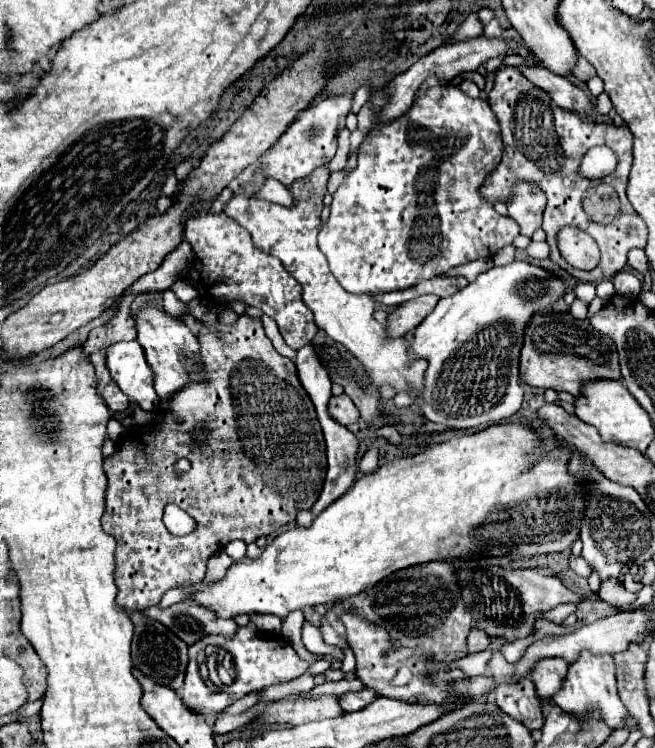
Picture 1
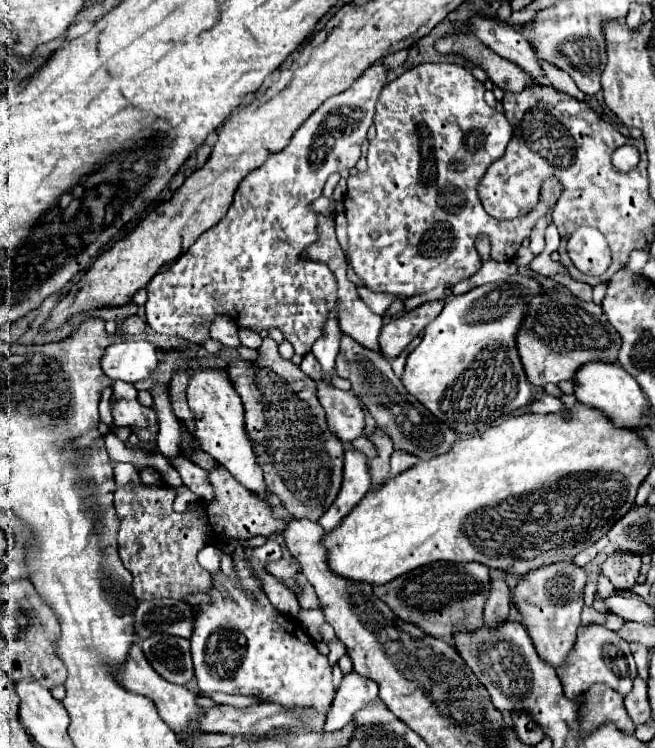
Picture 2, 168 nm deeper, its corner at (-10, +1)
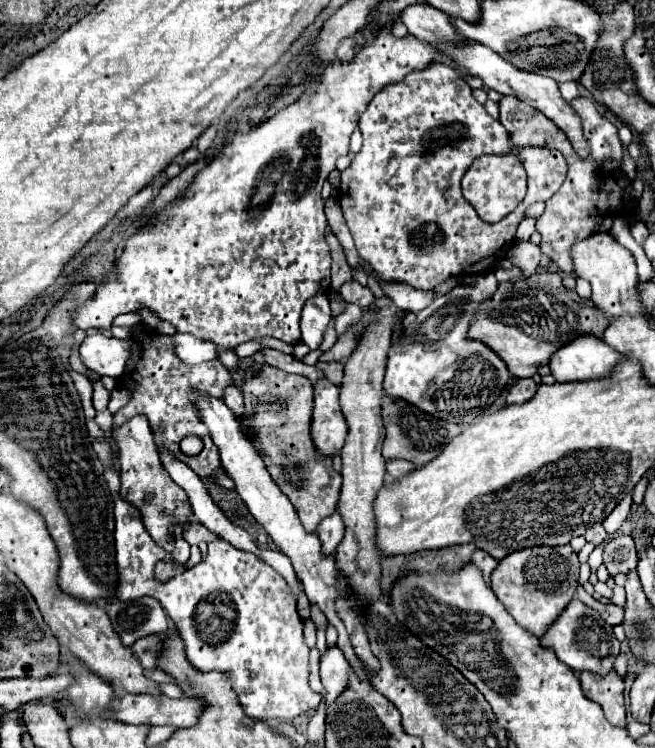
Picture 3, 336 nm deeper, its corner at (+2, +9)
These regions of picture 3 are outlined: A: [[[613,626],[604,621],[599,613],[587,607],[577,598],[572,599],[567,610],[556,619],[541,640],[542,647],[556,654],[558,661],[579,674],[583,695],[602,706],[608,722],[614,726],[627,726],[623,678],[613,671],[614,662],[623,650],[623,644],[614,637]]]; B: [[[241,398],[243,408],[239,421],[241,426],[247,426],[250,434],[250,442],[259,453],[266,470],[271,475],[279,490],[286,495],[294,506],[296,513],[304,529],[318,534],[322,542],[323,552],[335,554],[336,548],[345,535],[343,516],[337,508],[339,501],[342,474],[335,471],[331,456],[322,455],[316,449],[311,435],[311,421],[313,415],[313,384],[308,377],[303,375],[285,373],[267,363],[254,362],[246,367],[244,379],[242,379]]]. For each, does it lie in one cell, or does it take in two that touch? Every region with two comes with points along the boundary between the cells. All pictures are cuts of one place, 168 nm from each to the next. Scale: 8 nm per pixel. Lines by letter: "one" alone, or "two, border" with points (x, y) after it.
A: two, border (612, 671), (602, 675), (583, 670), (579, 674)
B: two, border (337, 509), (325, 515), (319, 521), (315, 532)

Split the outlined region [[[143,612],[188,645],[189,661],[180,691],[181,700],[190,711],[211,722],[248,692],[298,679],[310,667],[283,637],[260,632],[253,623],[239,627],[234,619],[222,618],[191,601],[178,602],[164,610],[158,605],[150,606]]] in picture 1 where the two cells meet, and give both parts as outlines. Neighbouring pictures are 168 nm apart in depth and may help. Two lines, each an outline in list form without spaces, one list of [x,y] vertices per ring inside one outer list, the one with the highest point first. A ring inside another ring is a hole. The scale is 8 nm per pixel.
[[[191,601],[178,602],[164,610],[158,605],[150,606],[143,612],[144,615],[164,624],[188,647],[210,635],[234,637],[239,628],[234,619],[222,618],[209,608]]]
[[[253,623],[239,627],[234,637],[202,637],[202,640],[189,647],[188,655],[184,685],[180,691],[181,700],[190,711],[211,722],[225,714],[231,704],[248,692],[298,679],[310,667],[283,637],[260,632]]]

